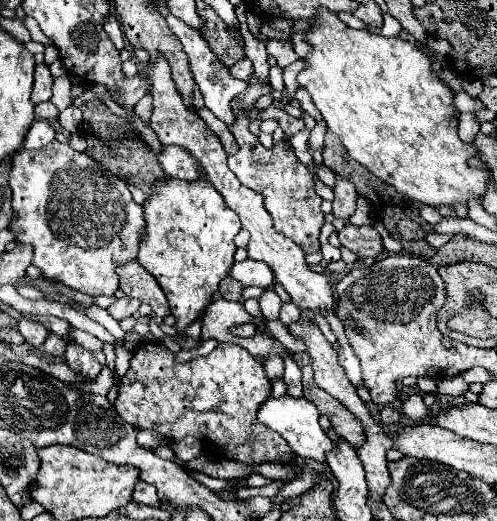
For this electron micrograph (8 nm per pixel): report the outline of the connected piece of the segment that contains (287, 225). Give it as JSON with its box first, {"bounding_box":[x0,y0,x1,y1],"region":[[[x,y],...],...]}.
{"bounding_box":[228,76,324,254],"region":[[[254,76],[250,78],[250,88],[244,90],[238,98],[232,100],[232,108],[234,108],[234,116],[236,122],[230,128],[230,132],[234,134],[240,150],[234,156],[228,156],[228,166],[230,170],[236,174],[236,178],[240,180],[240,184],[244,184],[246,188],[260,192],[266,200],[264,200],[264,208],[268,210],[268,214],[274,220],[274,228],[278,228],[278,232],[282,232],[284,236],[288,236],[290,240],[294,240],[306,254],[312,252],[320,252],[320,228],[324,224],[324,216],[320,210],[322,198],[314,192],[314,176],[308,172],[308,168],[304,164],[300,164],[294,156],[294,150],[286,144],[286,140],[282,140],[280,144],[274,144],[272,150],[264,148],[258,138],[248,130],[248,118],[246,118],[246,110],[252,108],[252,104],[268,94],[270,88],[260,84]]]}

